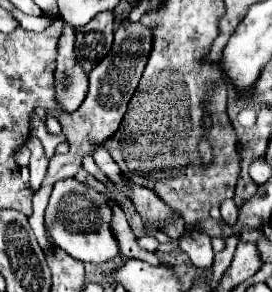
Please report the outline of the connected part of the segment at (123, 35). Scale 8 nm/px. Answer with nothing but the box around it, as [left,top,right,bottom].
[29,20,153,250]

